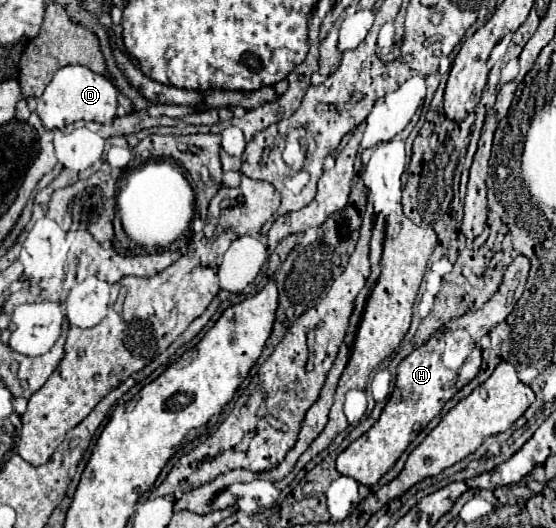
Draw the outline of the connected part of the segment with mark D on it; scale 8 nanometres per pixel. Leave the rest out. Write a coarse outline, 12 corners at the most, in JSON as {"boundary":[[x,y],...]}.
{"boundary":[[84,65],[58,69],[38,99],[46,129],[112,123],[116,87]]}

